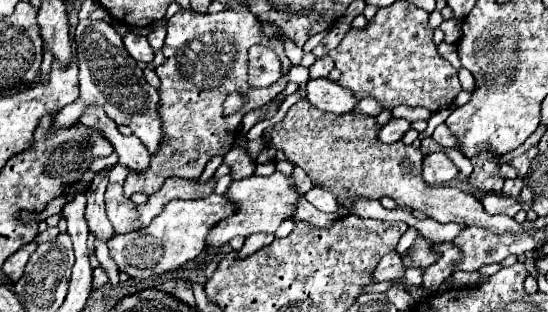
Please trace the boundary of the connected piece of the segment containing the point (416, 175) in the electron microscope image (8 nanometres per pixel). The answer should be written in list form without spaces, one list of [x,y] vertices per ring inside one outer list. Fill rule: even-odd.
[[[298,101],[290,107],[288,115],[282,123],[268,127],[264,137],[270,139],[284,157],[306,171],[312,179],[314,187],[322,187],[336,195],[338,205],[344,209],[346,215],[354,213],[354,201],[346,201],[346,191],[350,197],[366,197],[366,199],[382,199],[390,197],[402,209],[420,209],[428,217],[440,223],[464,223],[488,229],[492,233],[506,233],[524,231],[520,223],[506,215],[488,215],[484,207],[474,195],[462,193],[456,187],[430,187],[422,179],[422,159],[424,155],[420,149],[404,145],[402,141],[386,145],[378,141],[380,125],[374,117],[362,111],[350,111],[344,115],[324,113],[312,107],[308,101]]]

